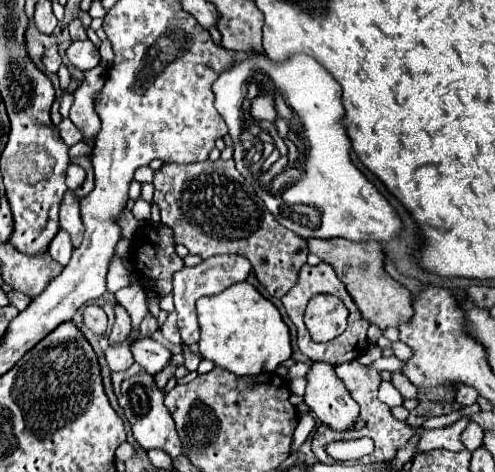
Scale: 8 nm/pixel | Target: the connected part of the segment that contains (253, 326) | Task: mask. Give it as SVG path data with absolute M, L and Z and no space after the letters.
M239 282L229 286L229 290L221 294L201 298L197 302L197 316L201 326L201 340L199 340L201 356L237 376L257 376L261 372L275 372L279 364L291 358L291 336L287 324L283 322L279 310L267 298L263 298L249 282Z

